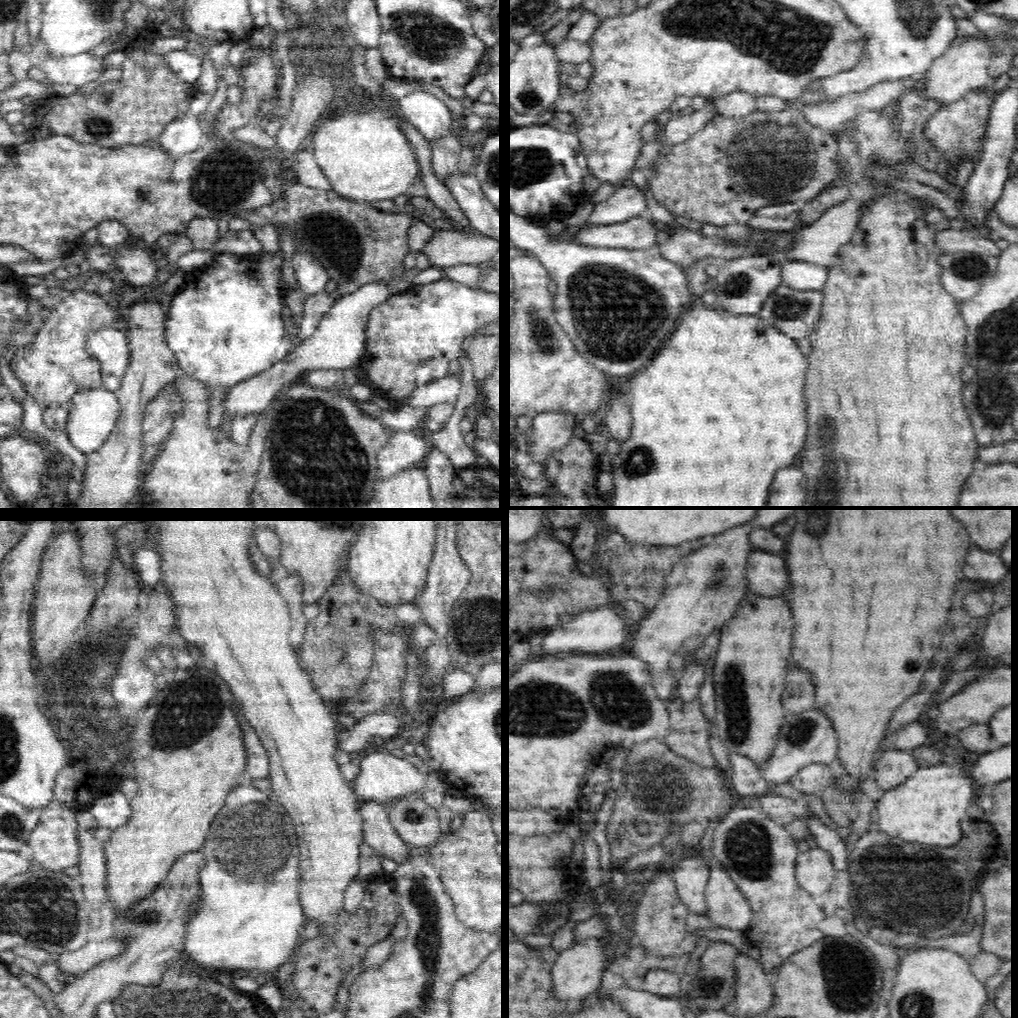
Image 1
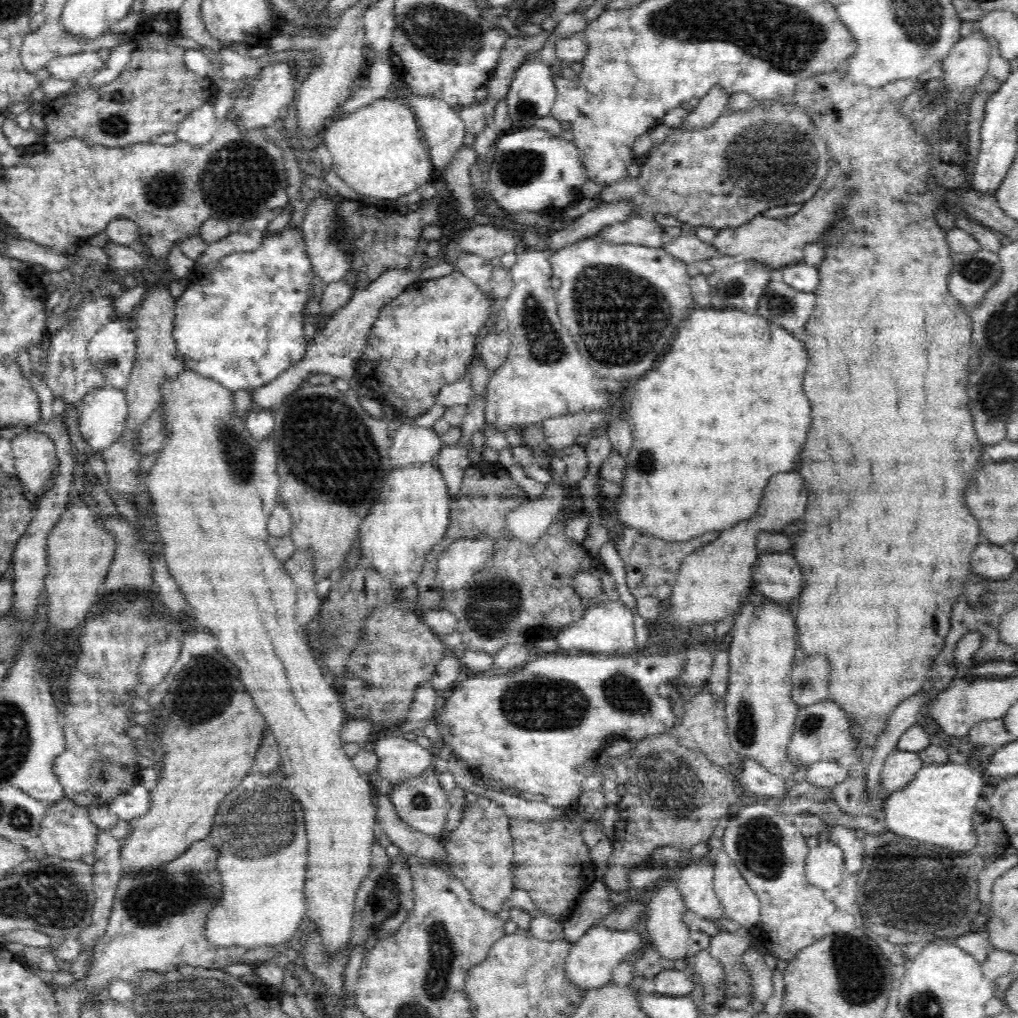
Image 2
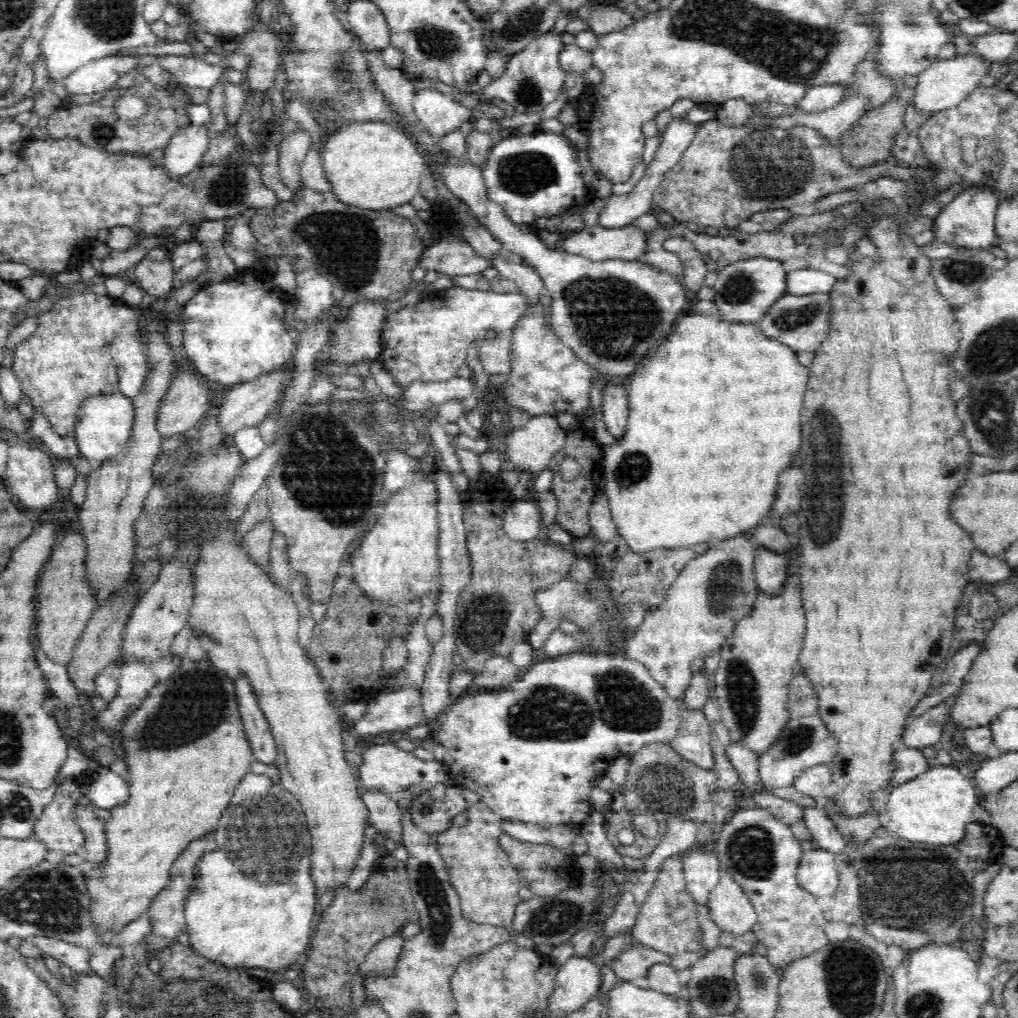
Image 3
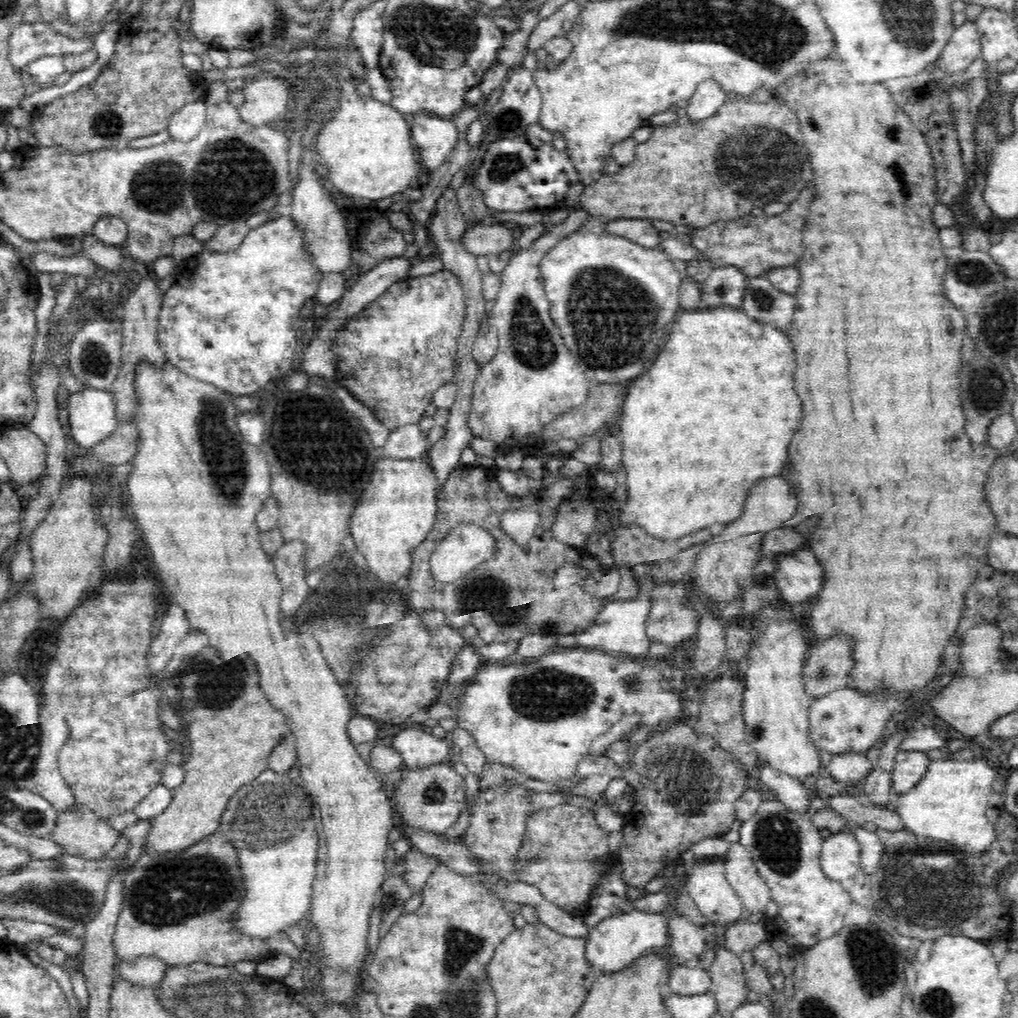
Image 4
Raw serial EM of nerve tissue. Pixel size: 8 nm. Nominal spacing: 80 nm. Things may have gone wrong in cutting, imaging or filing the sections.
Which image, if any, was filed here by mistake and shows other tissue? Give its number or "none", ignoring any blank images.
none

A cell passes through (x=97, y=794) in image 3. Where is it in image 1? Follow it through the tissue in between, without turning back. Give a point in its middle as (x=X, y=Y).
(x=112, y=810)

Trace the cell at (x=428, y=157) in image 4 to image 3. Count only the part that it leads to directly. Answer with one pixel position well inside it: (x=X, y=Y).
(x=439, y=114)

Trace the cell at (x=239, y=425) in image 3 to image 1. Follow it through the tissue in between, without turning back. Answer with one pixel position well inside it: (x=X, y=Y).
(x=338, y=343)

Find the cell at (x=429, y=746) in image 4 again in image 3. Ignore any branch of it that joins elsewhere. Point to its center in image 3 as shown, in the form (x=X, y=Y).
(x=386, y=768)

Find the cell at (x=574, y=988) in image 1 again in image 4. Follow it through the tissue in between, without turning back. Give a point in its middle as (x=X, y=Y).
(x=615, y=943)

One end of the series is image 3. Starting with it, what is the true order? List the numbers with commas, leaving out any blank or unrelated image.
3, 1, 2, 4

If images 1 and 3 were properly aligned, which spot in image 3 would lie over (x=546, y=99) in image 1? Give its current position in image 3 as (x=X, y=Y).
(x=545, y=103)

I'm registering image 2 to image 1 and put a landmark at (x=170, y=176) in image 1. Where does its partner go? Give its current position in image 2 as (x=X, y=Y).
(x=181, y=178)

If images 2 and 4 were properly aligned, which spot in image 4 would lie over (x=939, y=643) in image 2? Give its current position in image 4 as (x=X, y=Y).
(x=951, y=640)

